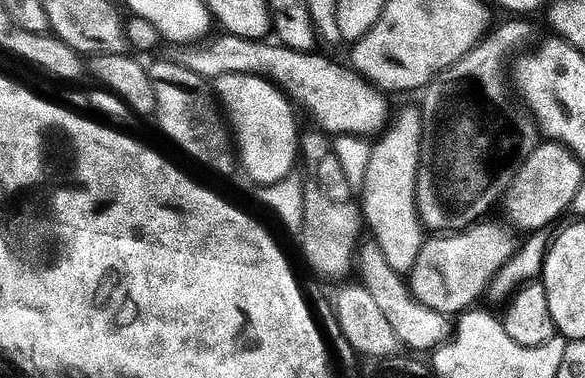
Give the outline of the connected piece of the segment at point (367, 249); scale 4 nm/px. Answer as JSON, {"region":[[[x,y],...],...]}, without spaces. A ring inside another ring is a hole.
{"region":[[[374,241],[364,242],[360,246],[357,253],[357,273],[360,273],[360,282],[376,300],[376,304],[380,306],[385,319],[393,327],[394,333],[404,348],[409,347],[415,351],[431,353],[448,342],[453,331],[448,316],[423,306],[413,298],[410,286],[402,274],[393,271],[379,245]]]}

